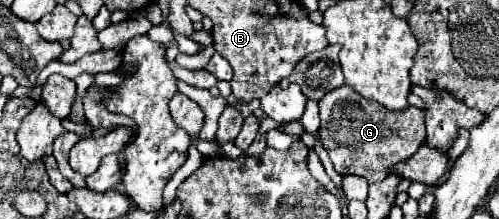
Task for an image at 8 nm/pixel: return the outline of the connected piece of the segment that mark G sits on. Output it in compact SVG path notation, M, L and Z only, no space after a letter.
M346 84L340 86L338 90L330 90L330 94L324 94L324 98L318 104L320 104L320 122L322 122L320 136L330 136L324 140L324 144L328 146L328 154L332 158L336 172L342 176L358 174L358 176L364 176L368 182L380 182L390 174L390 166L410 158L426 138L424 110L408 106L406 110L390 112L384 106L380 106L378 102L368 102L366 98L362 98L356 90L352 90Z

